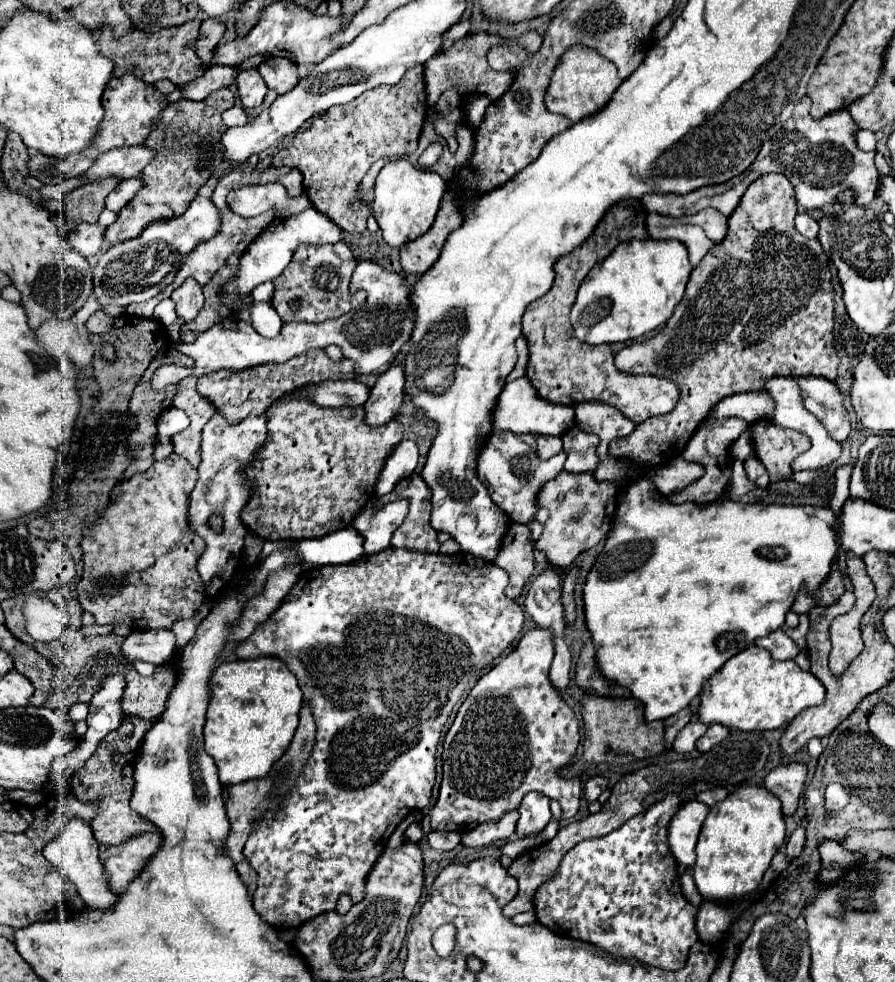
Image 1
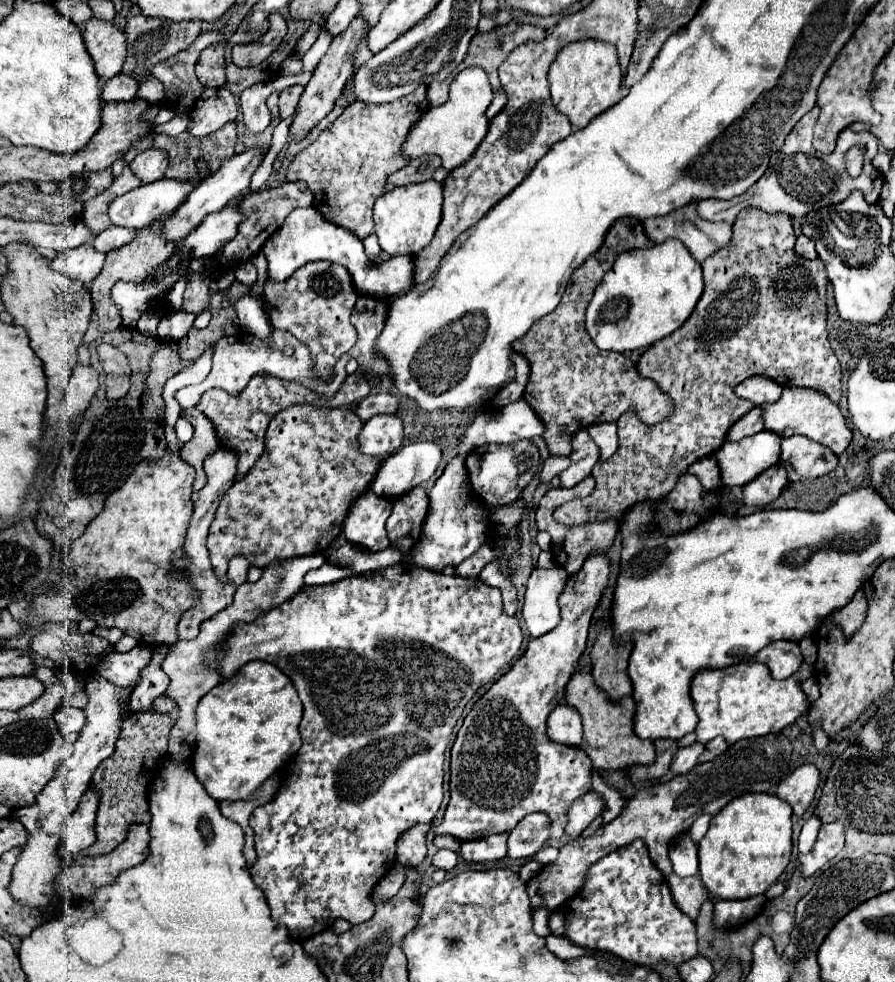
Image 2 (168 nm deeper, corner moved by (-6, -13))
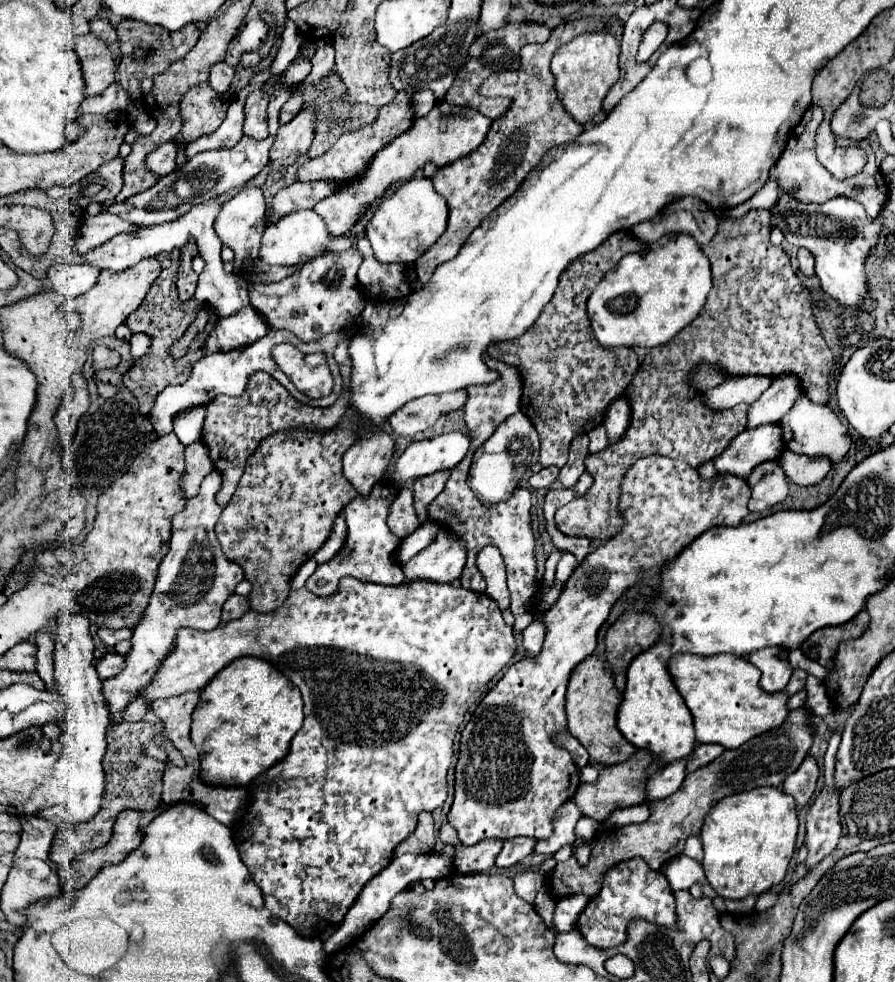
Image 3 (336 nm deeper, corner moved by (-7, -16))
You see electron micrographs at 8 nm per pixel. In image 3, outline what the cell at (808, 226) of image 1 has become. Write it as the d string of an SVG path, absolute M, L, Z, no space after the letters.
M799 248L797 262L799 262L799 272L801 272L805 278L813 278L813 276L815 276L815 258L813 258L813 254L811 254L809 250Z

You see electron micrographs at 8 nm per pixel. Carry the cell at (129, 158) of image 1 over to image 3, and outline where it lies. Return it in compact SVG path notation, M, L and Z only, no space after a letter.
M177 140L161 144L157 150L153 150L153 152L147 156L147 168L149 168L151 172L159 174L159 176L167 176L169 172L175 170L177 148L179 148L179 142L177 142Z

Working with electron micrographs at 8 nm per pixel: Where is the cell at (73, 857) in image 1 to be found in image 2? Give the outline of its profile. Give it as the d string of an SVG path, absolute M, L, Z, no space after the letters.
M90 787L80 799L76 811L72 811L64 821L62 845L66 853L70 853L72 857L80 855L92 843L96 843L96 833L94 833L96 809L98 809L98 795L92 793L92 787Z

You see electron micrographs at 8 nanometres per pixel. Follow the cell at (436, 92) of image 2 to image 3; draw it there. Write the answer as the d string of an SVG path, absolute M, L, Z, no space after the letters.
M523 22L523 24L507 24L499 30L491 30L483 36L479 36L479 40L475 40L469 48L469 54L467 54L467 62L463 66L463 70L457 74L457 80L453 80L453 86L449 88L445 100L449 104L455 104L455 106L463 106L463 108L477 108L483 116L491 118L491 120L497 120L501 118L507 110L509 110L509 104L511 100L509 98L483 98L479 96L477 88L481 86L481 82L485 78L489 78L489 74L495 74L495 72L505 72L505 70L517 70L521 66L521 58L519 58L519 50L525 46L525 44L535 44L535 42L547 42L551 36L551 28L547 28L545 24L539 24L539 22Z

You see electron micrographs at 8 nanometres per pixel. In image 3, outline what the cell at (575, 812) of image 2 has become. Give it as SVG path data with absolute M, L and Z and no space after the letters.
M571 800L565 802L565 804L555 812L555 818L553 818L553 834L551 834L547 840L537 840L533 854L551 856L551 854L555 854L561 846L573 844L573 842L575 842L575 832L573 832L573 828L575 828L575 824L577 824L579 818L581 818L581 812L577 810L577 806L575 806Z

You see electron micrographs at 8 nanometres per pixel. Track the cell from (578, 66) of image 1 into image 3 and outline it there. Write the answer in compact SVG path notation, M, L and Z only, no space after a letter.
M585 32L581 36L575 36L571 42L563 44L555 52L551 60L555 88L559 92L563 106L579 124L591 122L601 112L605 94L619 80L617 60L619 60L619 44L611 32Z

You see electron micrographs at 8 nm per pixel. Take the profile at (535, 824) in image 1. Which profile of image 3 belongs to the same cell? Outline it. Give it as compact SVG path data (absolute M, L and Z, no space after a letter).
M529 838L505 840L503 842L503 850L499 852L499 856L495 860L495 866L497 868L509 868L509 866L513 866L521 858L529 856L533 852L533 846L535 846L535 840L529 840Z

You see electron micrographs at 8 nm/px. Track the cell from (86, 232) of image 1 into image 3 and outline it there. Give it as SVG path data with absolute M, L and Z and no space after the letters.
M53 264L47 270L47 280L63 298L77 298L97 282L99 270L89 264Z

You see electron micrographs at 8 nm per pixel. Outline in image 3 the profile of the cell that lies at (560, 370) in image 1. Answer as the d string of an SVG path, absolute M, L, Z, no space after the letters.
M629 230L611 234L599 248L579 256L565 268L553 294L553 302L547 304L529 332L487 348L491 358L519 368L523 378L521 412L529 416L539 432L539 464L543 468L565 466L571 440L579 434L587 434L603 422L605 408L627 390L639 368L633 348L601 348L601 344L597 344L587 316L587 300L599 280L625 254L643 250L645 244L641 244Z

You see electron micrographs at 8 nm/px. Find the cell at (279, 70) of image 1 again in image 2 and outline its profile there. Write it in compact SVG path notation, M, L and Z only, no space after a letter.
M292 85L284 91L280 91L280 101L278 101L278 107L280 107L280 117L290 117L296 107L298 107L298 101L300 101L300 95L302 95L304 87L302 85Z

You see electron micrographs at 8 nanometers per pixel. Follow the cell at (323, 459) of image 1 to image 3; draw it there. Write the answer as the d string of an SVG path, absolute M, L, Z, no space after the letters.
M343 422L337 428L319 434L309 430L277 432L261 440L257 452L249 456L245 472L237 484L237 490L223 510L217 522L217 538L225 556L243 568L245 580L251 582L249 606L255 612L271 612L279 608L289 596L289 582L297 568L313 558L331 534L337 514L357 496L353 486L341 474L341 458L353 446L353 424Z

